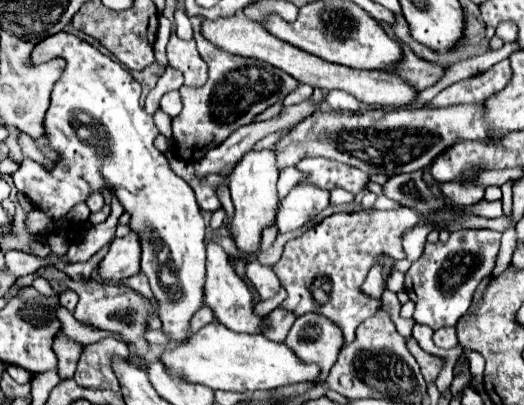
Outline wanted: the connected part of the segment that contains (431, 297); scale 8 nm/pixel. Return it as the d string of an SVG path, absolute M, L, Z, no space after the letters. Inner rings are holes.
M456 230L448 242L426 242L422 256L406 272L404 288L416 302L414 320L430 328L456 326L466 314L472 294L482 278L492 274L502 232L494 230Z

